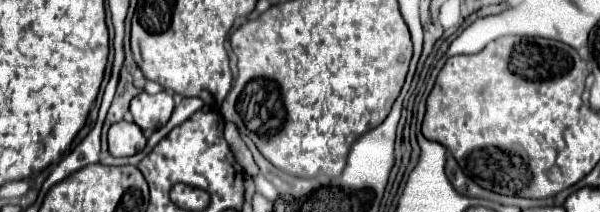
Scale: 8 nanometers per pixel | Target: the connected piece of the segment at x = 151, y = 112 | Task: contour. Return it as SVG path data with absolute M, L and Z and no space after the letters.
M166 90L158 94L146 94L140 92L136 100L130 104L130 112L134 116L134 122L144 130L144 132L154 132L162 128L174 110L174 96Z

